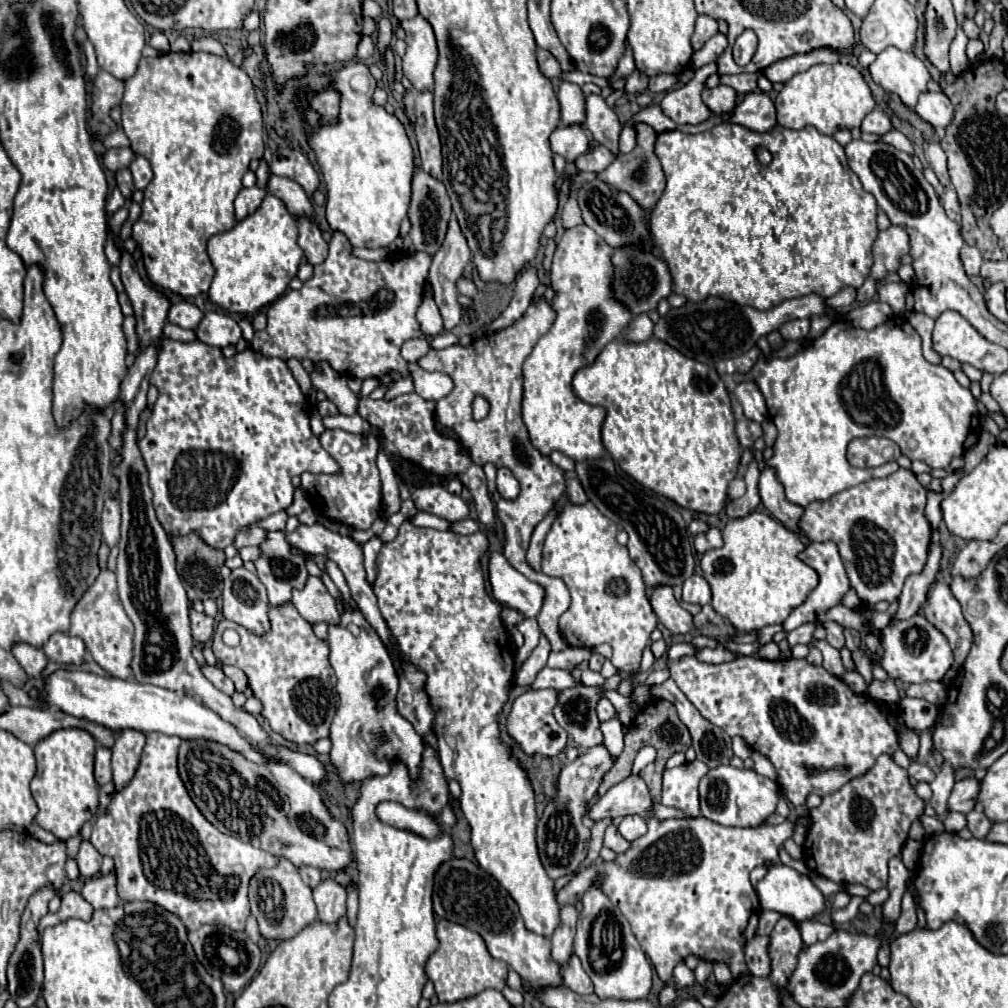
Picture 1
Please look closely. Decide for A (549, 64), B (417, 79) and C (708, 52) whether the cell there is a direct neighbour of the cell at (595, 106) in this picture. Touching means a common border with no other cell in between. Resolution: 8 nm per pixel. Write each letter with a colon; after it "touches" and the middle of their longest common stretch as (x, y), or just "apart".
A: apart
B: apart
C: apart

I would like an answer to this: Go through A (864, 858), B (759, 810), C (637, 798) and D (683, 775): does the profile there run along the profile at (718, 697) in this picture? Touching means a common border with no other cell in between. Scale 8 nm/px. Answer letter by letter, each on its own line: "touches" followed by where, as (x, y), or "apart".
A: touches (844, 784)
B: touches (780, 788)
C: apart
D: apart

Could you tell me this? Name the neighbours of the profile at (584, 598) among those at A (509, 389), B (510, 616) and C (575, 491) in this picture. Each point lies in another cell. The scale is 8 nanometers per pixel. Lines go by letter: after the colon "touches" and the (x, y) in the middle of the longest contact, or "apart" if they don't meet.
A: touches (567, 607)
B: apart
C: touches (578, 504)

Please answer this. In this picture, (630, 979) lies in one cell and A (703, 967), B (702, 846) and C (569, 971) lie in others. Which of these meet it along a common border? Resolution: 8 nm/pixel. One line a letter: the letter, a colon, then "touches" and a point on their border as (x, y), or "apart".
A: apart
B: touches (623, 916)
C: touches (585, 971)

